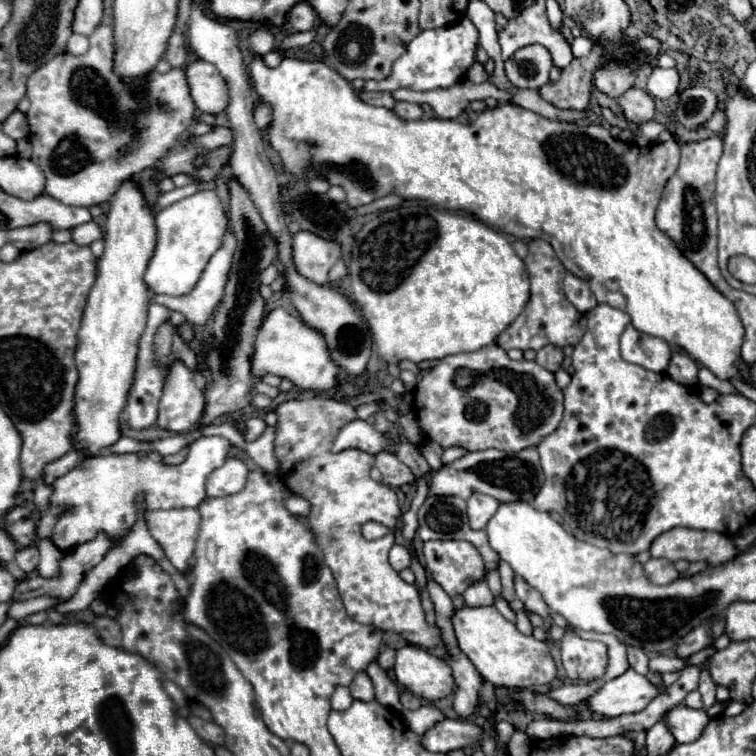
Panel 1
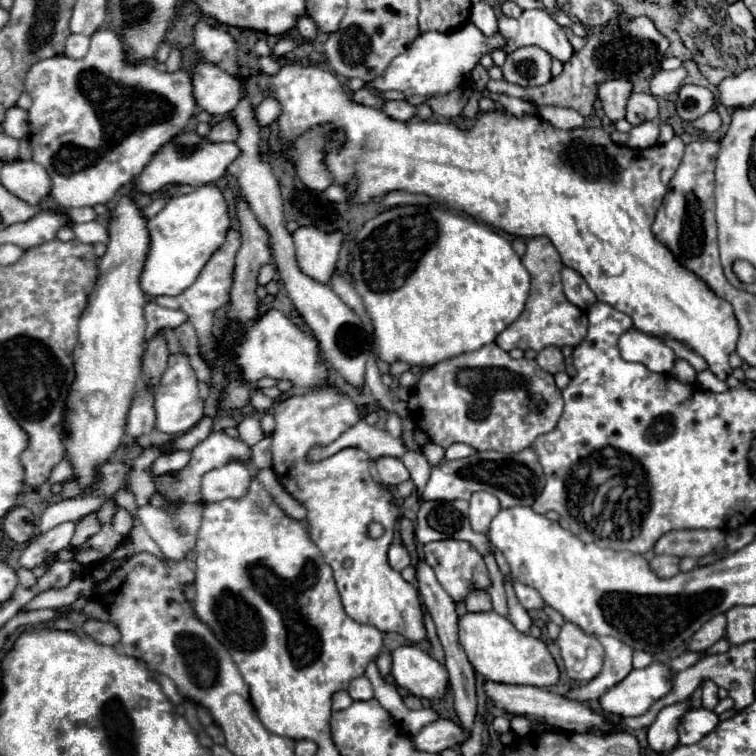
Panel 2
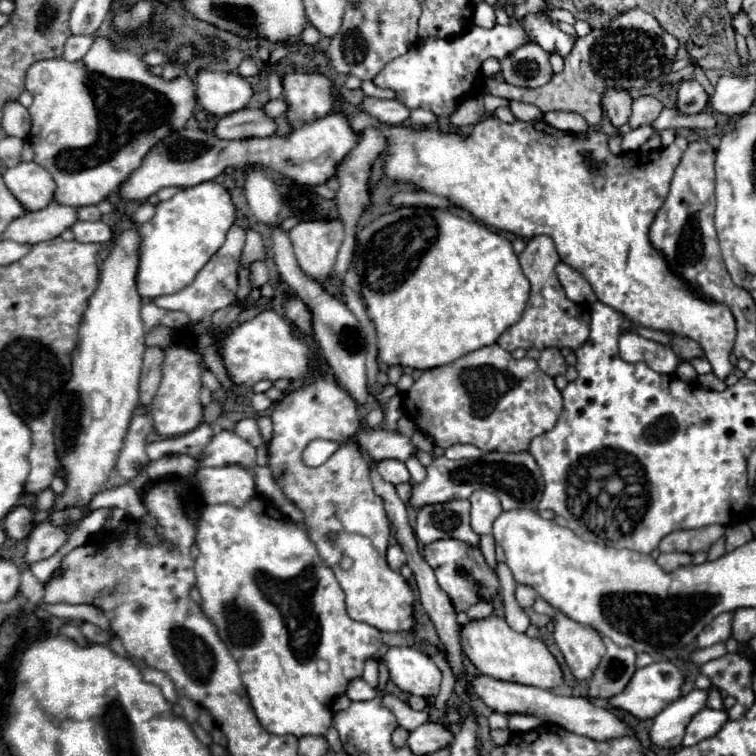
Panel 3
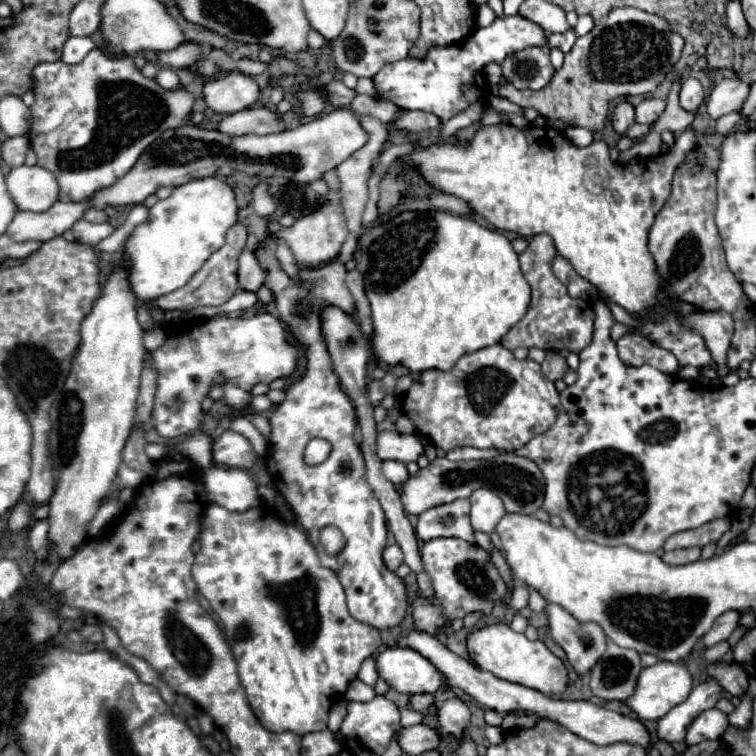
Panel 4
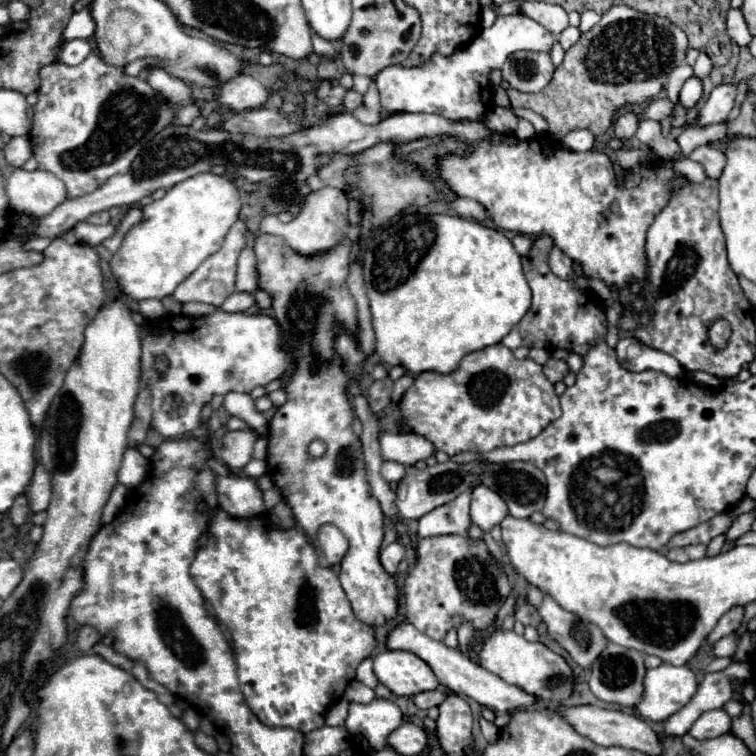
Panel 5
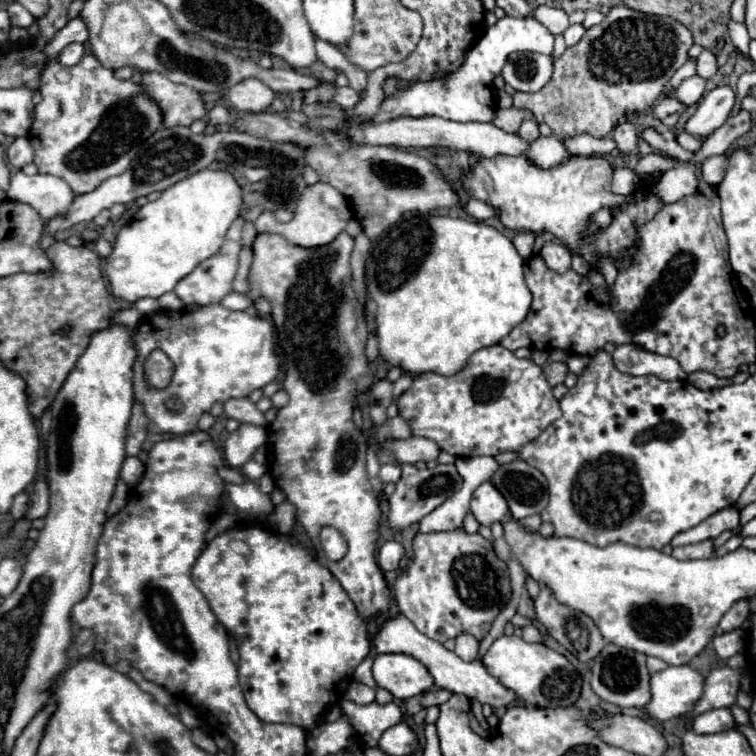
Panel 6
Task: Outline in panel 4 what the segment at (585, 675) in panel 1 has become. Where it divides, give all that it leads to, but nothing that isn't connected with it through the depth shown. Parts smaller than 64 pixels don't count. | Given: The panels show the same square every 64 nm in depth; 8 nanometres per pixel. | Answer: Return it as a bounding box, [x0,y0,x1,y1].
[546,604,606,674]

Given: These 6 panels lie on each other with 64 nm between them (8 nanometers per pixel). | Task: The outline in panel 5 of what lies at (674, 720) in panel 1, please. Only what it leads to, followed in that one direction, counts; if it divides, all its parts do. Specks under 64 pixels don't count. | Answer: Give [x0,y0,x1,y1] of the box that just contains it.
[690,710,732,740]

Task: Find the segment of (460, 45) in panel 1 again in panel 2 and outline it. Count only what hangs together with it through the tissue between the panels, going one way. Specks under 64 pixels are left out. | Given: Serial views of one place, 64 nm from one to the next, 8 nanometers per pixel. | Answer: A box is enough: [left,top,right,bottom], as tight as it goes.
[370,22,506,106]

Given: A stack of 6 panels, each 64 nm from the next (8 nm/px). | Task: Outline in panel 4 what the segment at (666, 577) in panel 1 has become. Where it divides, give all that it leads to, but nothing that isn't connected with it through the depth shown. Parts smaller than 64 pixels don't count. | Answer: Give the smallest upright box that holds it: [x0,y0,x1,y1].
[662,548,702,566]

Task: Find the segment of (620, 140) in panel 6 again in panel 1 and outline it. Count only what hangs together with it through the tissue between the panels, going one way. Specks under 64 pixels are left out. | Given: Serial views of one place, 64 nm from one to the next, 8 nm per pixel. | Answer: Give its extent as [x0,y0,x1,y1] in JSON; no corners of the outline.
[594,60,636,100]

